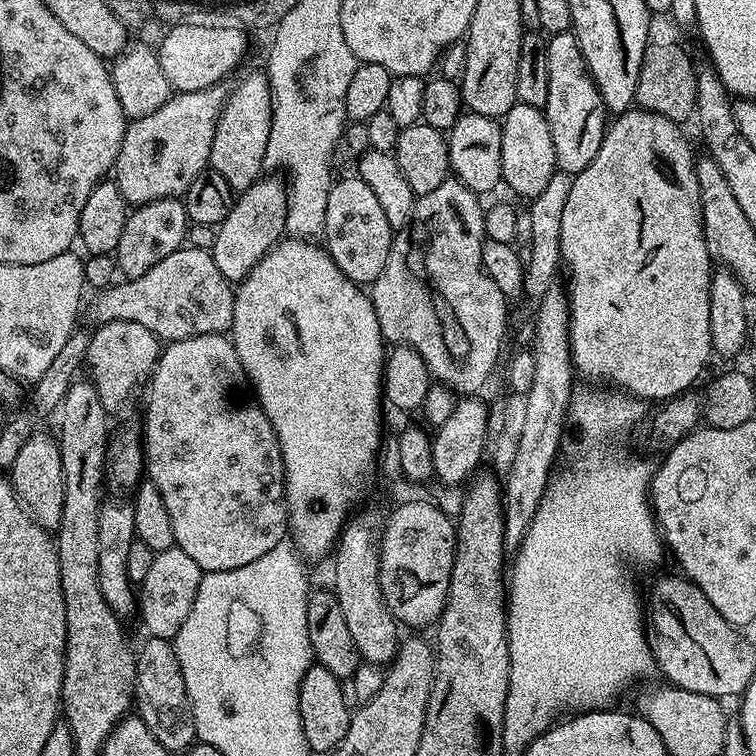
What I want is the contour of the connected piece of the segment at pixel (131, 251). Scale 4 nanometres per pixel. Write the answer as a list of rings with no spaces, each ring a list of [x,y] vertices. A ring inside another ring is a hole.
[[[163,196],[149,204],[133,207],[128,213],[126,226],[122,226],[122,238],[118,238],[115,250],[116,267],[121,277],[133,280],[150,266],[158,266],[162,258],[174,254],[174,250],[185,247],[184,235],[190,229],[190,221],[184,209],[183,199],[175,196]]]

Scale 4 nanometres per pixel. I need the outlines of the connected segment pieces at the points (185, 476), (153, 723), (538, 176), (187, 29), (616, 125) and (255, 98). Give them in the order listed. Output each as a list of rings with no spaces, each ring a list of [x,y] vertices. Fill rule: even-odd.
[[[215,332],[171,341],[161,351],[160,359],[156,361],[156,369],[150,377],[150,387],[147,389],[149,390],[148,413],[144,416],[144,424],[142,423],[146,476],[151,484],[158,486],[158,494],[162,494],[162,502],[166,502],[166,510],[170,513],[170,523],[174,526],[176,546],[184,550],[186,554],[190,554],[203,573],[238,570],[238,566],[246,566],[262,558],[262,554],[270,554],[270,550],[274,550],[274,546],[281,544],[286,536],[284,459],[280,453],[278,438],[274,434],[274,426],[270,426],[270,418],[266,418],[266,414],[255,399],[250,398],[249,388],[248,376],[242,370],[242,362],[238,362],[238,354],[234,350],[231,339],[227,335]]]
[[[147,637],[142,648],[137,651],[134,708],[140,720],[146,724],[150,734],[169,753],[185,751],[195,743],[196,727],[193,724],[191,704],[181,663],[175,645],[167,638]]]
[[[517,104],[502,117],[502,174],[501,181],[516,196],[533,198],[549,185],[551,176],[556,173],[554,158],[554,138],[550,138],[550,126],[543,111],[534,106]]]
[[[180,25],[169,27],[164,41],[158,44],[162,74],[176,92],[197,92],[221,83],[240,64],[249,38],[242,29],[224,29],[222,26]]]
[[[633,106],[621,112],[616,120],[607,125],[602,146],[594,154],[594,162],[586,170],[572,176],[570,194],[567,195],[565,210],[562,214],[561,261],[568,267],[568,309],[570,310],[570,346],[572,347],[572,366],[584,376],[601,376],[609,380],[609,385],[619,391],[635,396],[645,402],[663,402],[673,396],[687,393],[688,388],[704,372],[708,359],[713,359],[710,342],[710,282],[714,271],[714,261],[706,246],[704,223],[702,222],[702,202],[698,190],[696,160],[692,156],[692,144],[684,137],[679,123],[662,114],[647,112],[645,108]]]
[[[263,71],[252,72],[236,89],[233,87],[229,91],[228,101],[224,103],[218,118],[214,146],[208,159],[211,171],[222,174],[222,178],[230,182],[233,193],[242,193],[261,179],[265,171],[266,142],[270,142],[271,121],[272,87],[268,85]]]

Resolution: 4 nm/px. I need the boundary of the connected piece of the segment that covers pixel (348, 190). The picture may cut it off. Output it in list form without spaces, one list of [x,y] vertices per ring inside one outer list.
[[[352,174],[345,180],[337,179],[330,190],[330,198],[326,198],[326,222],[322,233],[323,247],[327,248],[328,253],[334,258],[338,270],[346,274],[353,282],[361,286],[371,286],[382,274],[382,266],[386,266],[386,258],[390,258],[390,246],[394,229],[390,222],[386,222],[386,214],[378,202],[377,196],[362,182],[359,175]]]

